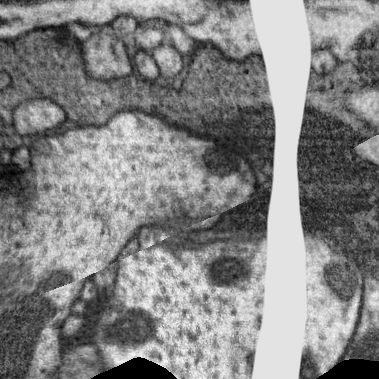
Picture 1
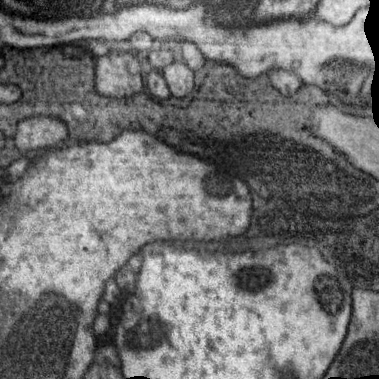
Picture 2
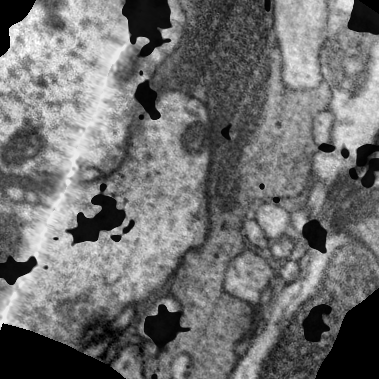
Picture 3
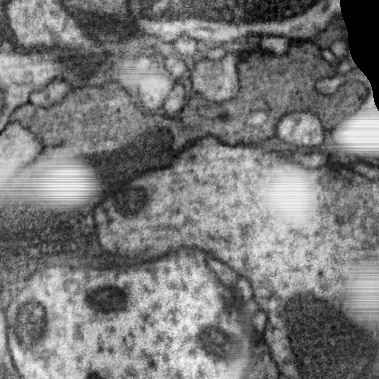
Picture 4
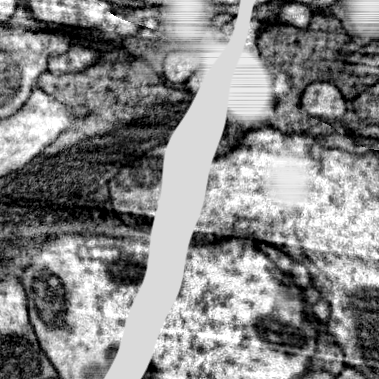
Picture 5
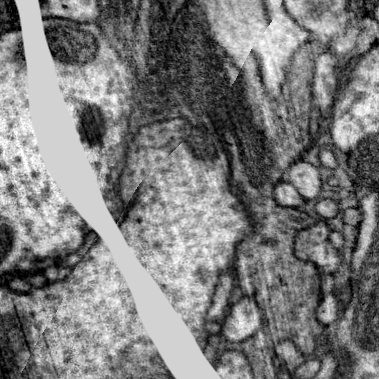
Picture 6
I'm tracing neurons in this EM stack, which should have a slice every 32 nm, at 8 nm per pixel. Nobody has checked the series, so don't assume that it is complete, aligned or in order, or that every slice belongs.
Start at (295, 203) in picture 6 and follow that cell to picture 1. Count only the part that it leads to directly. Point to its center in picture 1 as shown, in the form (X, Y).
(146, 68)

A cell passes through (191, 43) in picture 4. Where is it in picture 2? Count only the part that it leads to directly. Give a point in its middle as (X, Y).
(140, 42)

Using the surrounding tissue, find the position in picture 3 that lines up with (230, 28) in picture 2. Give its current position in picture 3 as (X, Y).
(341, 197)

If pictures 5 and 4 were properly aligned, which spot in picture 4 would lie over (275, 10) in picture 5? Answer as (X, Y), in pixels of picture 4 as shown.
(255, 41)

